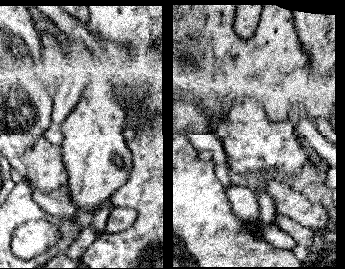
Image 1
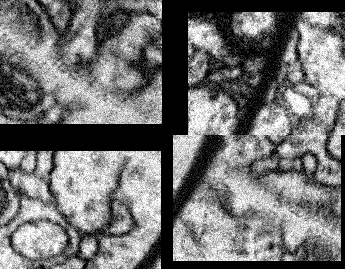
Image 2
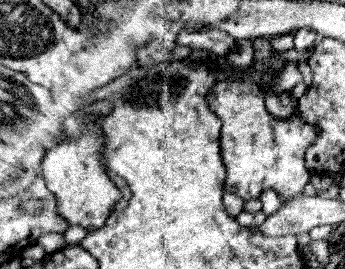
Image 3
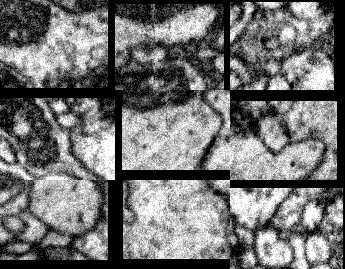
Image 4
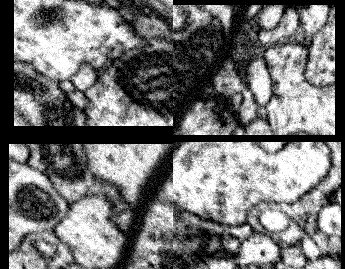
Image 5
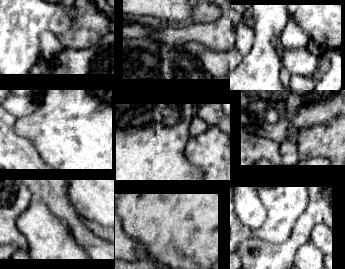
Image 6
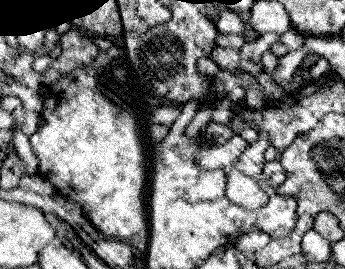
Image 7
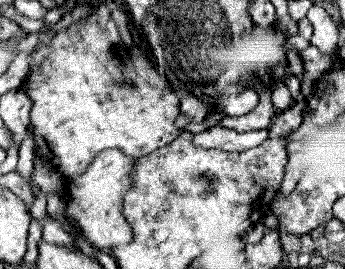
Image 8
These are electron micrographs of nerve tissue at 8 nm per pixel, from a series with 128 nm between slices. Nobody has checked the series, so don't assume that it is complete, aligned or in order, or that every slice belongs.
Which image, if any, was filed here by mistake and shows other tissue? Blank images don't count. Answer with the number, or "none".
none

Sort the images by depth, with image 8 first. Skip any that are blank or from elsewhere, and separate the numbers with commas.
8, 7, 6, 5, 4, 3, 2, 1

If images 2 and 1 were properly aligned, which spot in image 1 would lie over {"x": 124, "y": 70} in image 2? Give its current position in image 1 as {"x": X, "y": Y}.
{"x": 123, "y": 93}

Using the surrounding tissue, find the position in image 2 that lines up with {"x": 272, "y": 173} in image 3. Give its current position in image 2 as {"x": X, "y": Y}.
{"x": 230, "y": 161}

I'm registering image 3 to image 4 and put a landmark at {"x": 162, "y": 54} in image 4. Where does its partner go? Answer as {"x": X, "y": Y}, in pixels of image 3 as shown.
{"x": 172, "y": 44}

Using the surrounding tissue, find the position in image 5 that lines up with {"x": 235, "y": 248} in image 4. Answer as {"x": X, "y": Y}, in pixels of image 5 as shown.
{"x": 231, "y": 242}

